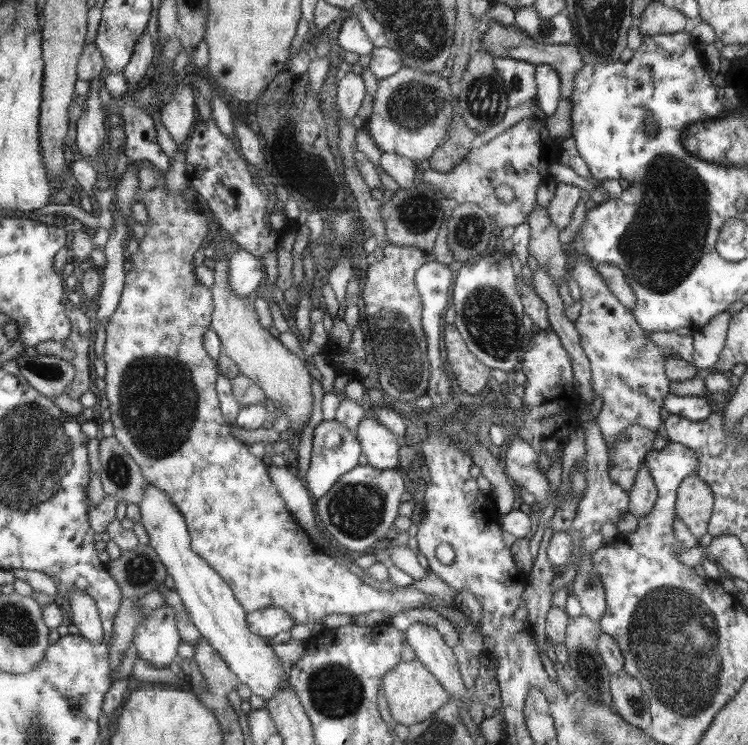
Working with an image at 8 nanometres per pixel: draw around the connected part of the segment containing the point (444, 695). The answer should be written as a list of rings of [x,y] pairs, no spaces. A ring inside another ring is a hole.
[[[416,659],[400,662],[384,675],[384,692],[394,721],[406,727],[430,721],[432,714],[438,712],[451,698],[439,679]]]

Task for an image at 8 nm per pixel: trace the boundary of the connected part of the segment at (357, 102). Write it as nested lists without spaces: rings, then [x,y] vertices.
[[[350,71],[340,79],[336,90],[336,104],[338,104],[338,111],[344,121],[351,122],[358,115],[366,94],[362,75]]]

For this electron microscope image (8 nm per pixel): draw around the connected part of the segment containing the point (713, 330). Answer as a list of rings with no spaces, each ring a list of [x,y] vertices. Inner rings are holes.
[[[724,311],[716,314],[702,329],[693,331],[693,362],[699,374],[712,370],[726,344],[731,316]]]

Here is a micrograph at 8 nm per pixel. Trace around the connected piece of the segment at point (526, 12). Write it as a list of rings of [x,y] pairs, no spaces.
[[[534,6],[515,11],[518,27],[531,35],[533,39],[544,44],[568,44],[574,36],[574,26],[567,13],[558,13],[548,20],[540,19]]]

